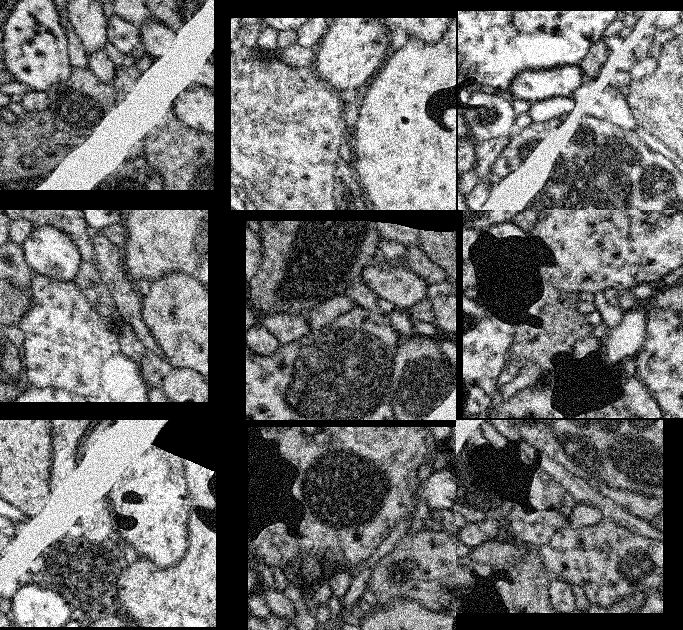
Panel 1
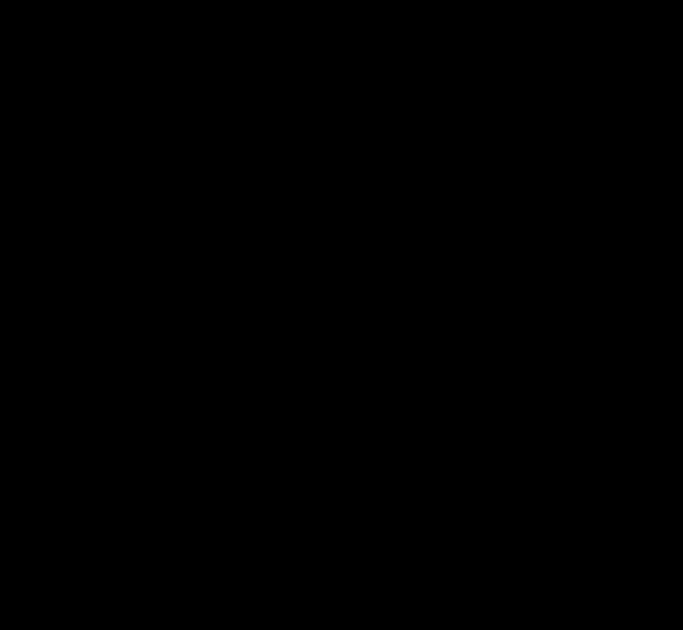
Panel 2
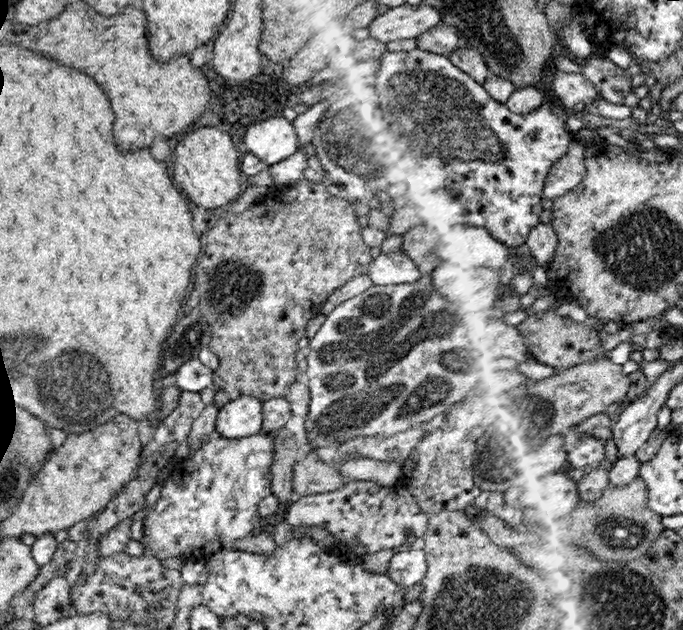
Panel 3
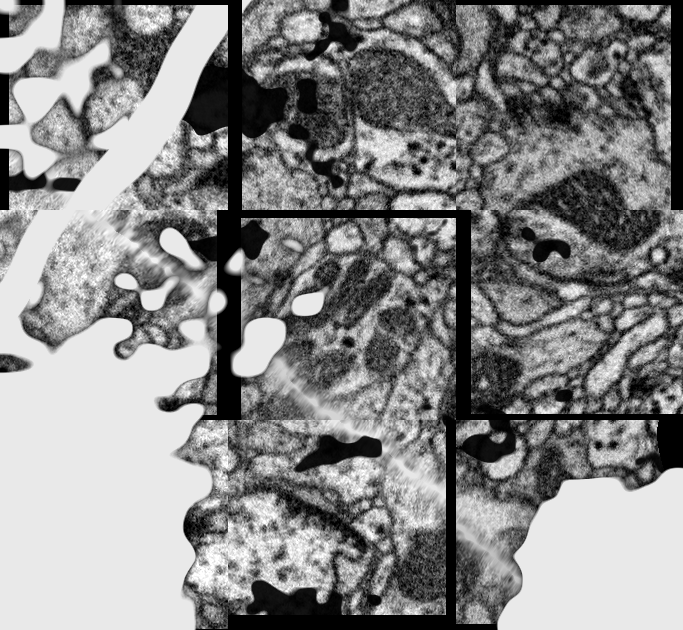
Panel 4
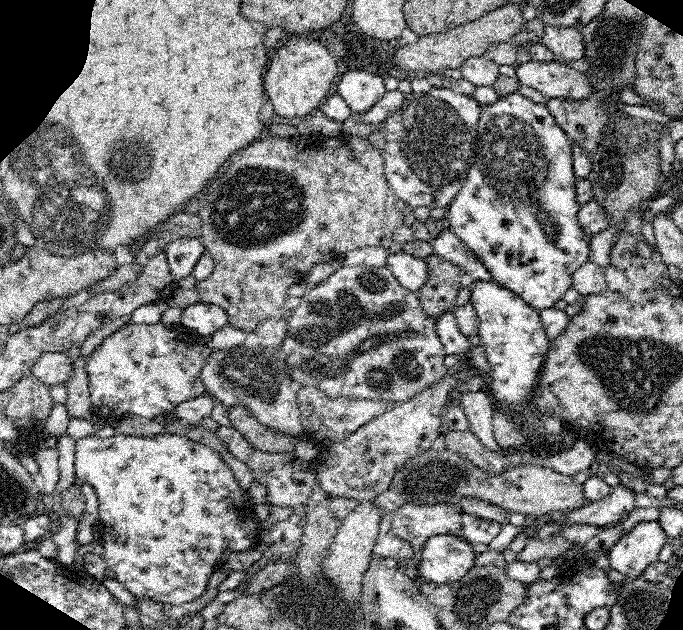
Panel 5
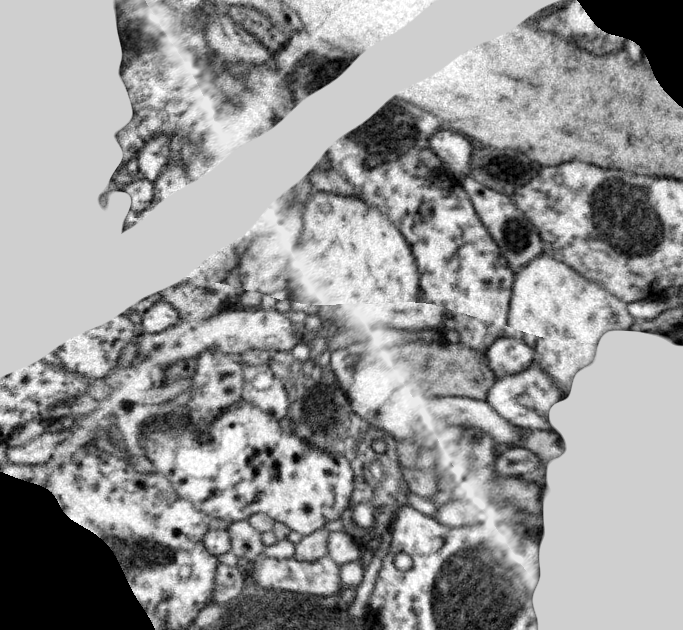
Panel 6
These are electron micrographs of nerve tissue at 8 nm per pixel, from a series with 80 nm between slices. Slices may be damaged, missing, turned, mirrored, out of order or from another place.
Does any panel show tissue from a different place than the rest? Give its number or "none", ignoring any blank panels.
6

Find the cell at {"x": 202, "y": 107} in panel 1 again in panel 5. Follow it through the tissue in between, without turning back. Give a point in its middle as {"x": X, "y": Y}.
{"x": 447, "y": 559}

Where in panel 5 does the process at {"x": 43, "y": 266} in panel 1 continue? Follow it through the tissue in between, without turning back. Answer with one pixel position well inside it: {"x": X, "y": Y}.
{"x": 201, "y": 318}

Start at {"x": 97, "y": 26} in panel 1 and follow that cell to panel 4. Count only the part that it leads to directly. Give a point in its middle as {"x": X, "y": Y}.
{"x": 606, "y": 372}

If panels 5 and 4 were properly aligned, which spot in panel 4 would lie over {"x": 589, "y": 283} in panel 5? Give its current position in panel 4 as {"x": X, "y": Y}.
{"x": 485, "y": 151}

